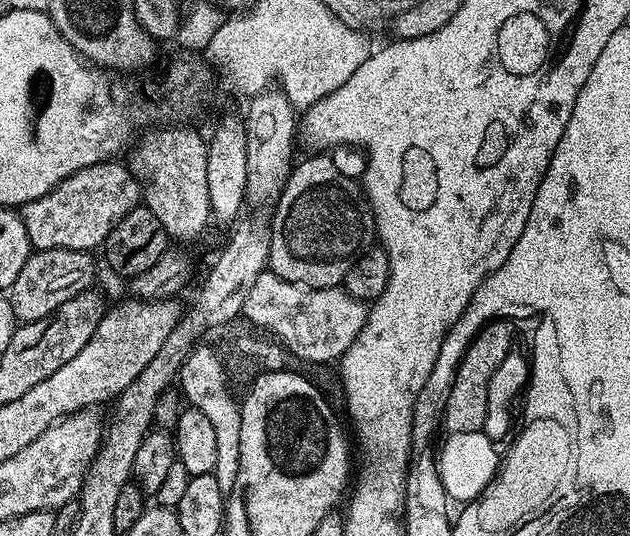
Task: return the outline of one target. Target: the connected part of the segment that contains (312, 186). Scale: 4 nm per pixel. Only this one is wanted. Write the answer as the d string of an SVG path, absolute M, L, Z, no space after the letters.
M312 154L309 160L304 160L295 165L285 181L283 189L275 201L274 209L276 213L270 216L270 227L272 229L272 241L270 242L270 254L268 255L268 268L278 277L291 284L305 284L311 288L335 288L343 285L346 274L350 266L356 261L357 255L361 250L369 247L376 240L376 220L372 216L372 207L368 205L368 198L364 194L364 189L359 183L356 184L348 176L340 173L340 168L331 160L328 154Z

